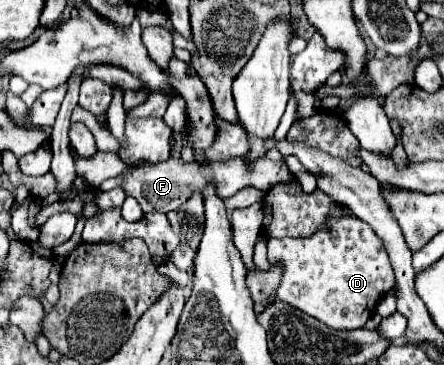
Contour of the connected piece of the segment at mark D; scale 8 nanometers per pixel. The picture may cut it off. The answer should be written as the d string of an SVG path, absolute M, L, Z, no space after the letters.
M335 211L335 213L331 215L329 229L321 229L321 231L317 231L315 235L311 235L311 237L307 237L307 239L287 239L287 237L275 239L275 237L269 237L269 239L267 239L267 249L269 249L269 261L271 261L271 259L281 261L283 267L285 267L285 271L283 271L283 283L281 283L281 287L279 287L279 291L277 291L277 299L289 303L289 305L295 307L295 309L301 309L301 311L307 313L307 315L313 315L313 317L319 319L321 323L327 323L329 327L335 327L335 329L359 329L359 327L363 327L365 321L375 313L379 301L381 301L381 299L393 289L393 285L395 285L395 277L393 277L393 271L391 271L391 263L389 263L389 257L387 257L387 253L385 253L385 247L383 247L381 239L371 231L371 227L367 227L367 223L363 223L363 221L357 219L355 215L343 215L343 213Z

